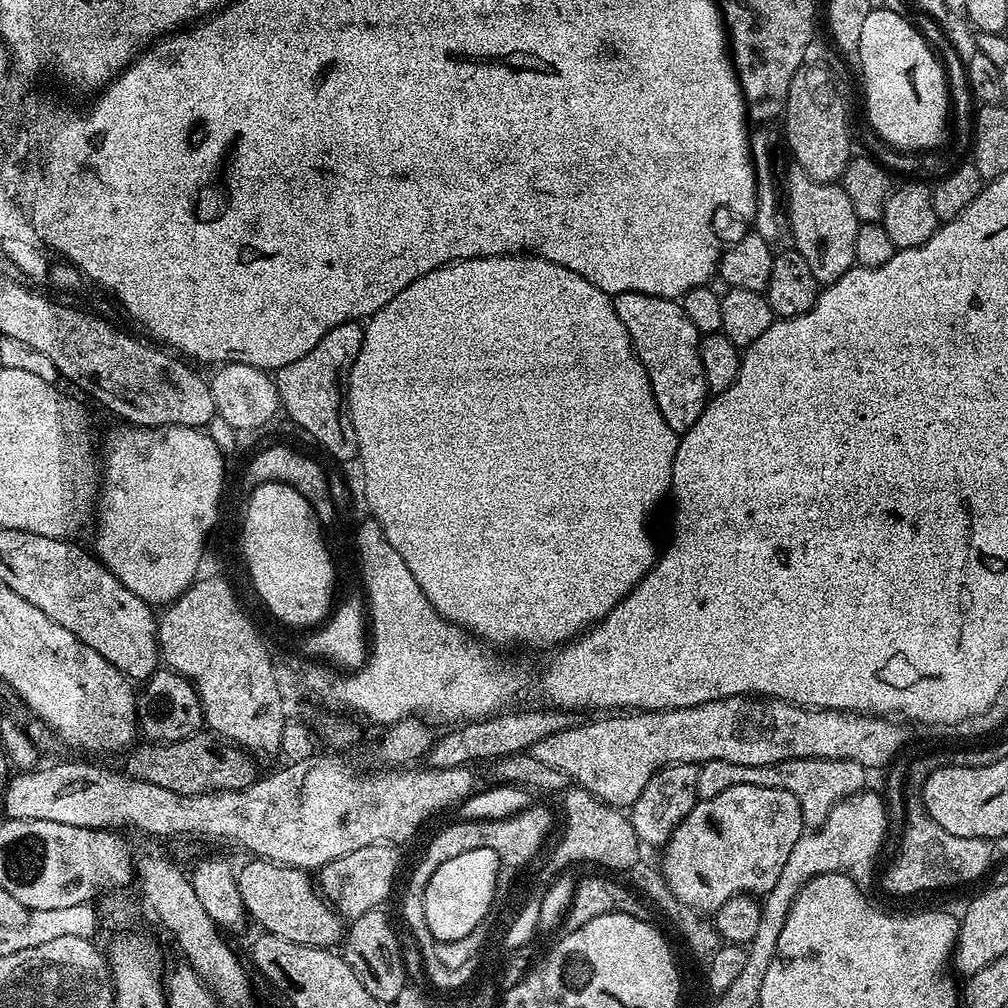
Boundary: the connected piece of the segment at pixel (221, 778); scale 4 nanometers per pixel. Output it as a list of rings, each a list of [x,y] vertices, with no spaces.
[[[200,730],[195,735],[176,743],[148,743],[133,747],[127,753],[128,761],[122,765],[127,775],[148,780],[154,786],[166,786],[178,794],[206,794],[207,792],[233,792],[248,788],[257,779],[257,761],[243,748],[228,742],[218,742],[215,735]]]

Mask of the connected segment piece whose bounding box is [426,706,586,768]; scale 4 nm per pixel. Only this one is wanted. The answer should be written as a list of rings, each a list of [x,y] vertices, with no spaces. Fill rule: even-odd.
[[[534,706],[530,712],[506,710],[501,714],[488,717],[487,720],[464,722],[453,727],[444,737],[437,739],[428,751],[426,764],[429,768],[463,768],[475,765],[475,760],[495,762],[520,752],[528,752],[542,738],[550,738],[550,734],[562,734],[562,730],[570,730],[574,726],[585,723],[583,711],[567,708],[549,708]]]

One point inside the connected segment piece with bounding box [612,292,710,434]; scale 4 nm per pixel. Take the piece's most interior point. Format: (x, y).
(668, 345)

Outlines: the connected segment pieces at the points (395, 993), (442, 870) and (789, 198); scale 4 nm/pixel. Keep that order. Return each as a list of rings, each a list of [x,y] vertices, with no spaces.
[[[384,910],[362,914],[347,925],[342,941],[342,955],[344,961],[354,970],[354,974],[358,974],[362,986],[366,986],[366,990],[370,990],[370,994],[381,1005],[391,1005],[401,994],[406,985],[404,956],[400,953],[400,940]]]
[[[472,849],[442,862],[426,885],[425,912],[430,934],[436,940],[468,938],[490,910],[499,880],[500,856],[494,850]]]
[[[792,166],[784,176],[784,200],[788,203],[788,214],[786,210],[786,228],[792,231],[792,240],[795,251],[802,254],[802,258],[806,258],[806,262],[810,266],[810,271],[814,273],[814,278],[821,286],[827,286],[838,278],[842,278],[842,274],[846,274],[856,264],[854,258],[854,238],[858,235],[862,221],[854,214],[854,206],[850,206],[850,198],[844,192],[843,187],[839,183],[823,184],[814,178],[810,178],[810,174],[806,174],[806,170]]]

